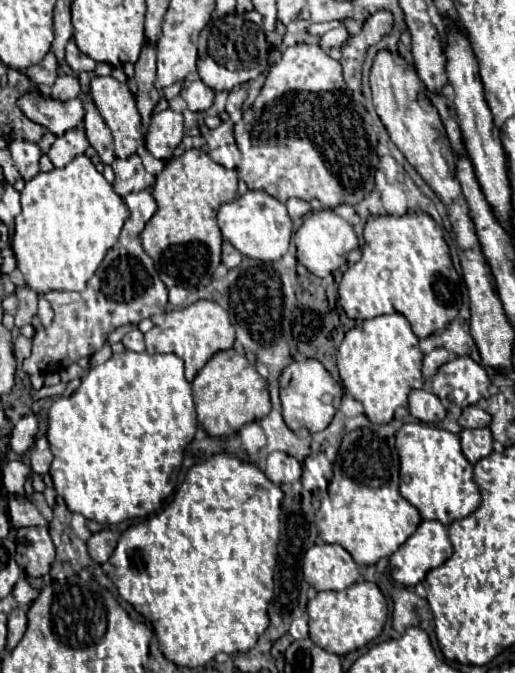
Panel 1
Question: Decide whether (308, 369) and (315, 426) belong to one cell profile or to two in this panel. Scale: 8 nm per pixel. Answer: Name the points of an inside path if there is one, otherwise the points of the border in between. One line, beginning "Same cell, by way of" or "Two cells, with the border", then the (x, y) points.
Same cell, by way of (316, 389), (311, 402)

